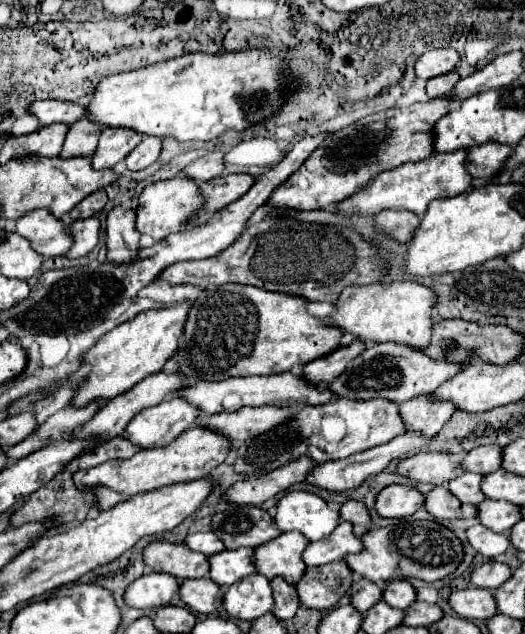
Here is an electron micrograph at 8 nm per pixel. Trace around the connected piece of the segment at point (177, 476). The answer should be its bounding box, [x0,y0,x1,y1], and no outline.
[74,425,232,509]

